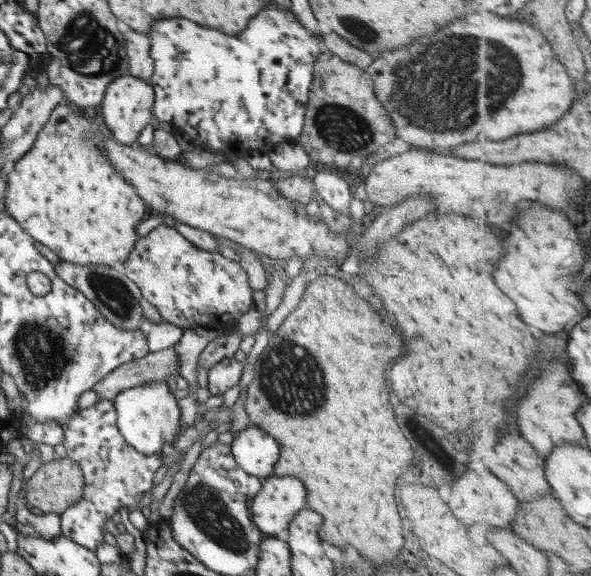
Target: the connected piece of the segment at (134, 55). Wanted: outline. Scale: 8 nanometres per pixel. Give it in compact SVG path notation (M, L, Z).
M120 26L125 40L125 54L128 60L128 72L134 78L150 82L152 58L149 56L149 38L136 34L132 28Z

